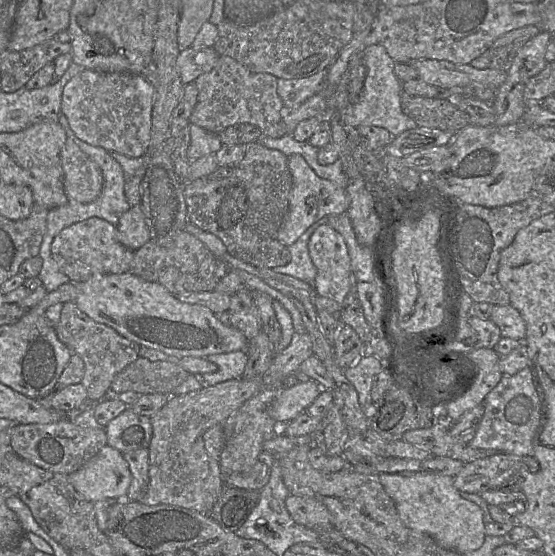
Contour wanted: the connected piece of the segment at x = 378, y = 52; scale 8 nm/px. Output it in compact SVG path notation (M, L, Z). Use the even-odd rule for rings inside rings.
M371 45L362 52L363 64L367 74L364 87L358 102L349 102L348 92L337 89L330 99L330 109L341 115L342 123L348 129L356 129L360 126L377 126L385 128L395 137L402 132L414 129L416 122L403 113L401 109L402 82L395 76L396 62L388 55L386 49L380 45Z

